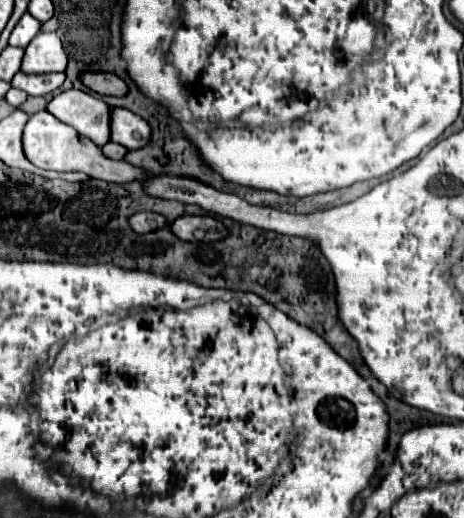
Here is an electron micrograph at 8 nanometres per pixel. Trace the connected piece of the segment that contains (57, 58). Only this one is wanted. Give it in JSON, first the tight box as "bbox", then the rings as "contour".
{"bbox":[23,33,67,73],"contour":[[[39,33],[23,55],[23,73],[53,73],[67,69],[67,53],[55,33]]]}

